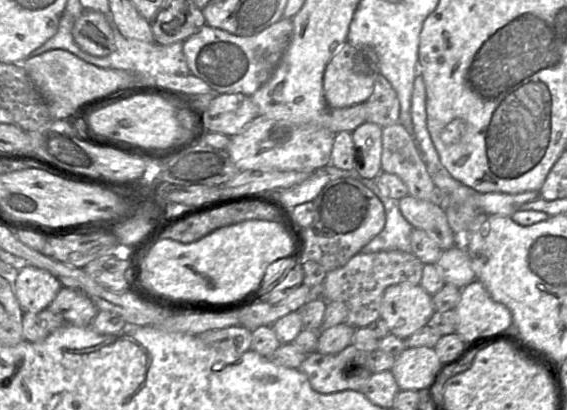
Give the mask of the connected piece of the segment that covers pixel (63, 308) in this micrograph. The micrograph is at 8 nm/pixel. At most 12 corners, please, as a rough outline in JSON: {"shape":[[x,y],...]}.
{"shape":[[65,287],[47,309],[67,324],[91,326],[98,308]]}

